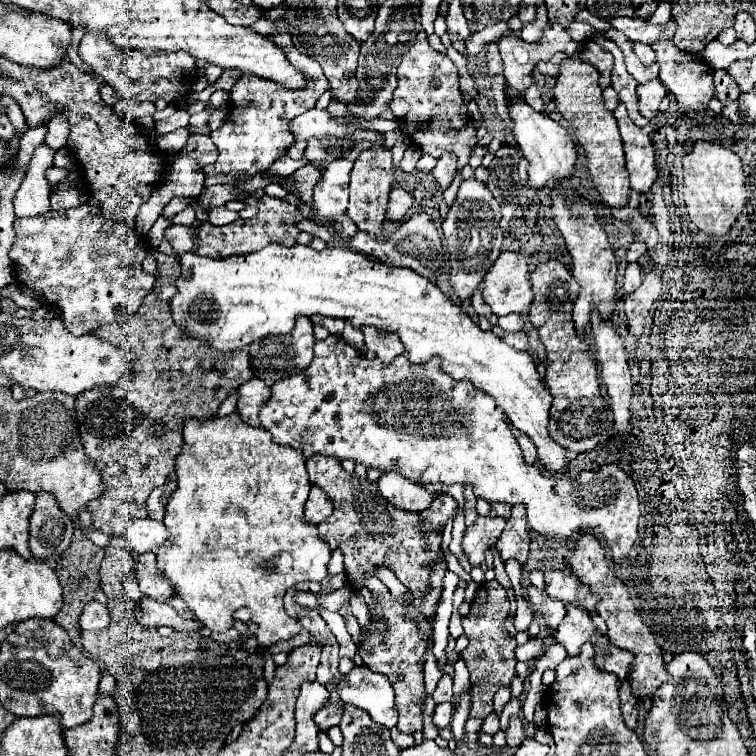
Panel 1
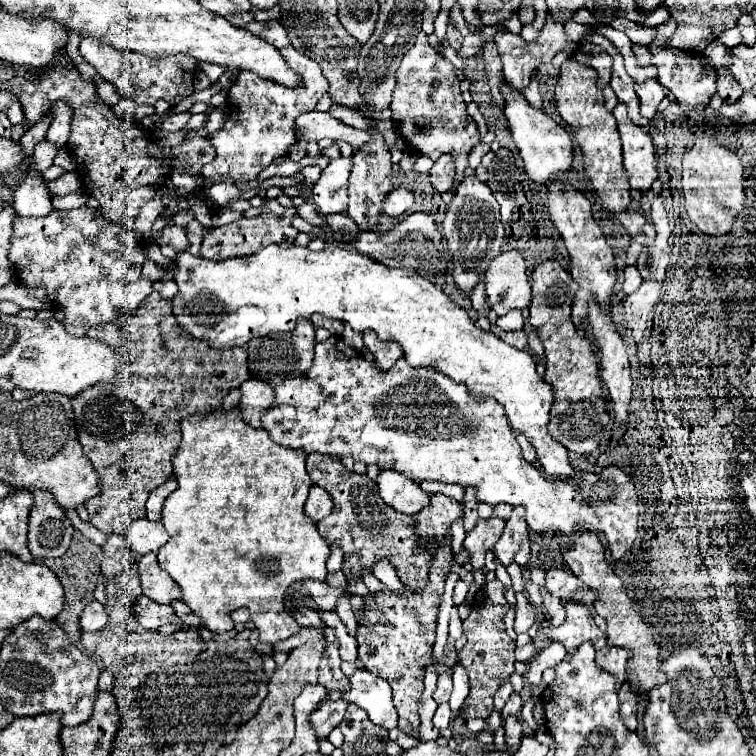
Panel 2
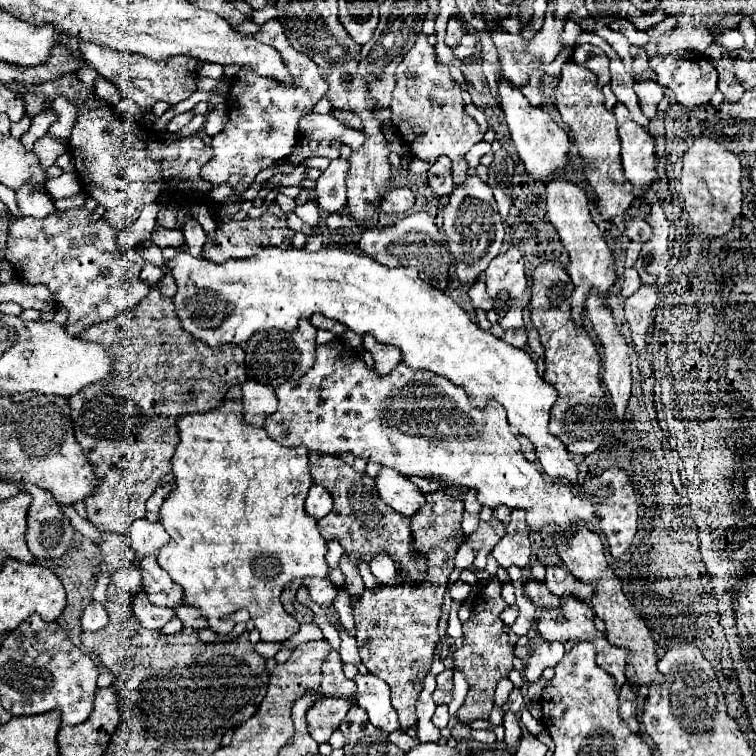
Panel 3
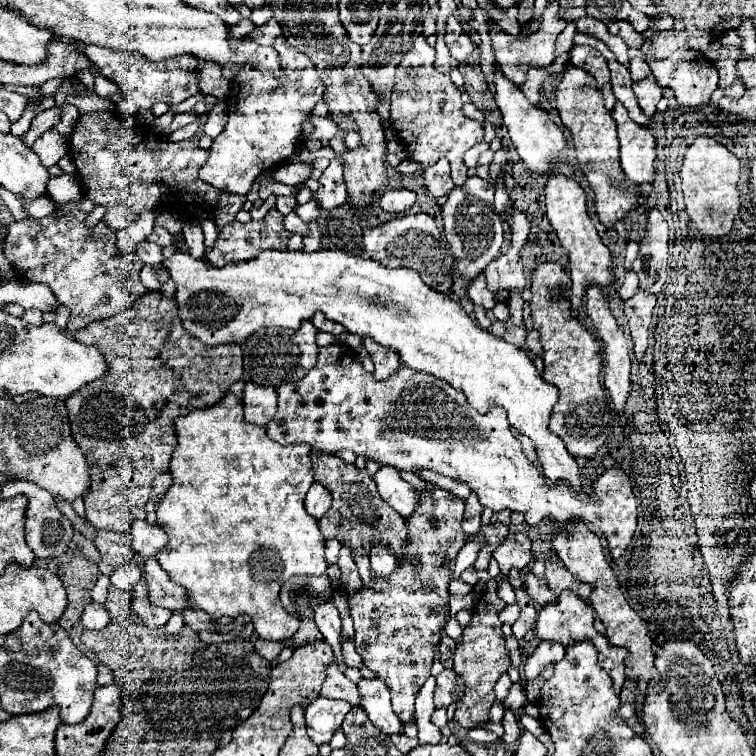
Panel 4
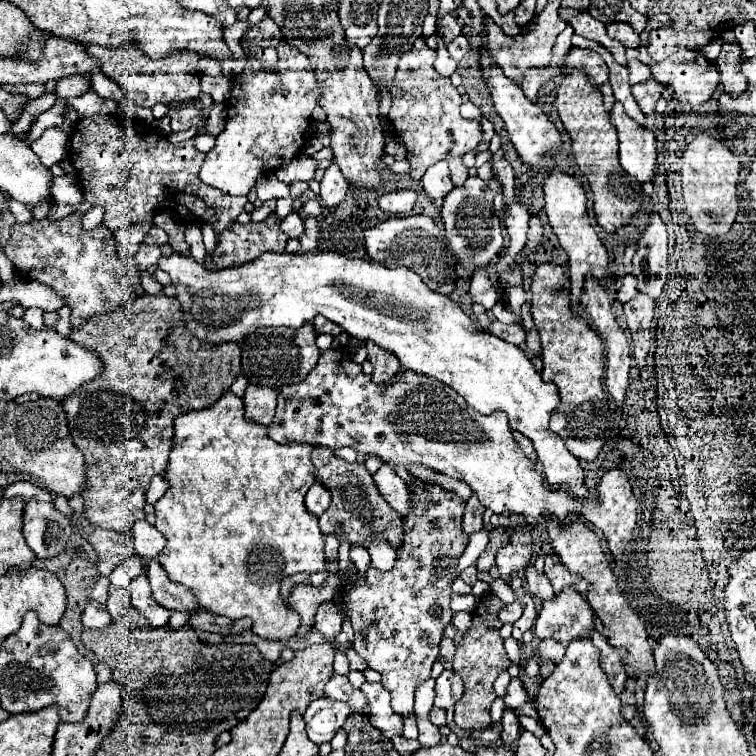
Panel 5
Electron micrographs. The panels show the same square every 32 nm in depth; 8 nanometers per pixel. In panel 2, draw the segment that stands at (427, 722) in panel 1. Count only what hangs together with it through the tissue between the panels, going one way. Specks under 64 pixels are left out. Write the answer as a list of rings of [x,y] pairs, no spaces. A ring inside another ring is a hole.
[[[420,708],[420,740],[438,740],[440,732],[438,728],[432,724],[432,714],[428,714],[426,708]]]

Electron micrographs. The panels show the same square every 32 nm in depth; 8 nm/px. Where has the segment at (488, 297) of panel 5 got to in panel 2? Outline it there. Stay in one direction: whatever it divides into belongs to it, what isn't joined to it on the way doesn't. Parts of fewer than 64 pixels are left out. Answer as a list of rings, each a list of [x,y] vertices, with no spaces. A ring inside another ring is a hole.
[[[482,282],[476,284],[476,288],[472,288],[470,300],[472,300],[472,308],[474,308],[476,312],[484,312],[484,314],[490,312],[490,308],[486,306],[485,285],[482,284]]]

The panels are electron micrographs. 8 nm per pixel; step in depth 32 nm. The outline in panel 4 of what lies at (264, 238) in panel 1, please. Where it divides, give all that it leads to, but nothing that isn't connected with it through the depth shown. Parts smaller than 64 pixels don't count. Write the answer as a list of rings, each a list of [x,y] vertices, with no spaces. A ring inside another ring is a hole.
[[[272,208],[264,220],[250,220],[248,224],[240,224],[240,222],[230,222],[228,226],[224,226],[224,230],[218,232],[218,240],[214,244],[212,250],[206,250],[206,258],[208,262],[212,262],[214,266],[226,266],[232,262],[244,262],[244,260],[252,260],[256,258],[260,252],[264,250],[286,250],[288,240],[290,240],[290,232],[284,230],[282,226],[284,216],[280,216],[280,212],[276,208]]]

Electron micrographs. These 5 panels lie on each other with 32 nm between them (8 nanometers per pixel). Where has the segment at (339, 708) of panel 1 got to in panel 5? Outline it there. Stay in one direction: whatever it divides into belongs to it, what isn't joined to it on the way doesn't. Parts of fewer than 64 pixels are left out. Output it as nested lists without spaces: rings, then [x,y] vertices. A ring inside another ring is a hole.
[[[326,696],[314,700],[304,714],[308,738],[314,744],[330,742],[332,736],[344,726],[348,716],[350,716],[350,708],[346,702],[338,702]]]

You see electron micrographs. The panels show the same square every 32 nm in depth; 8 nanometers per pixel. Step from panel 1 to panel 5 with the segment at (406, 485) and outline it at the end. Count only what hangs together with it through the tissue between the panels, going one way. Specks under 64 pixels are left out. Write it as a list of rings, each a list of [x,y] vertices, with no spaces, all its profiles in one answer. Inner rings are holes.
[[[382,464],[374,474],[374,482],[382,494],[382,498],[400,514],[408,512],[408,486],[406,482],[388,466]]]

